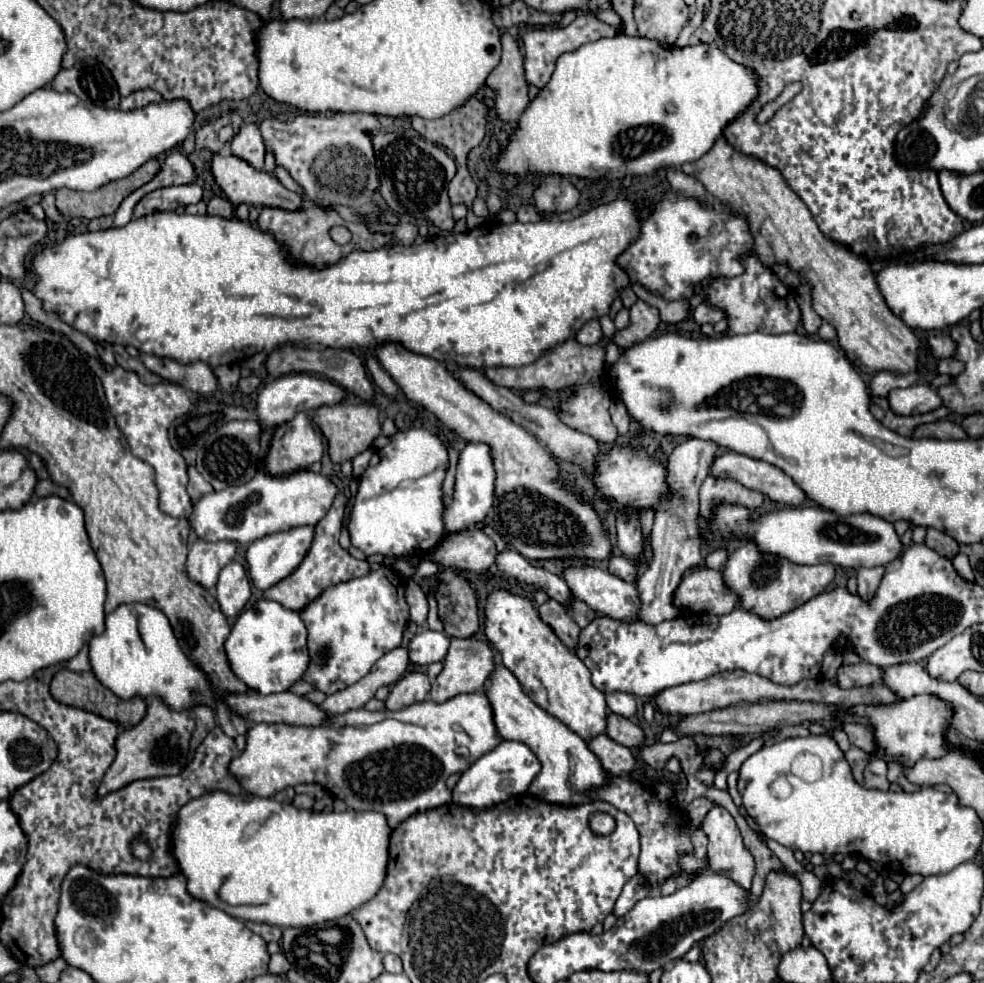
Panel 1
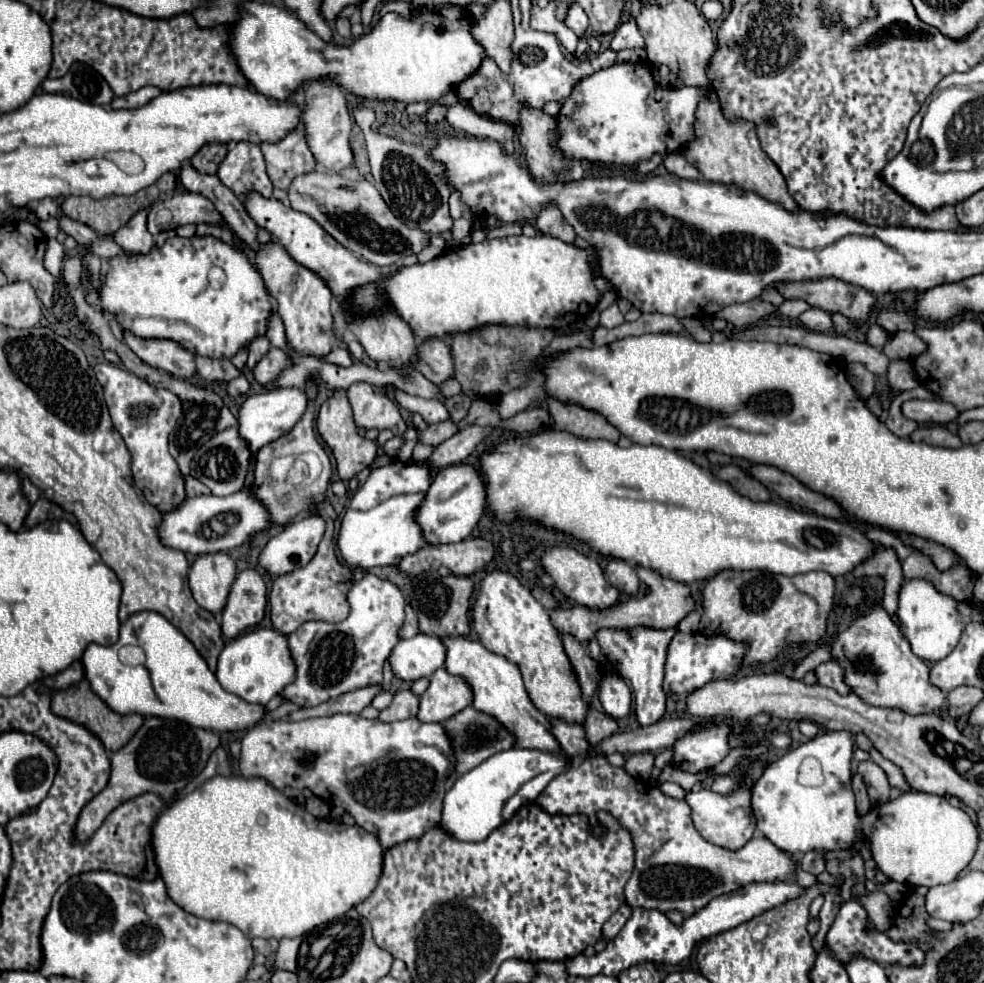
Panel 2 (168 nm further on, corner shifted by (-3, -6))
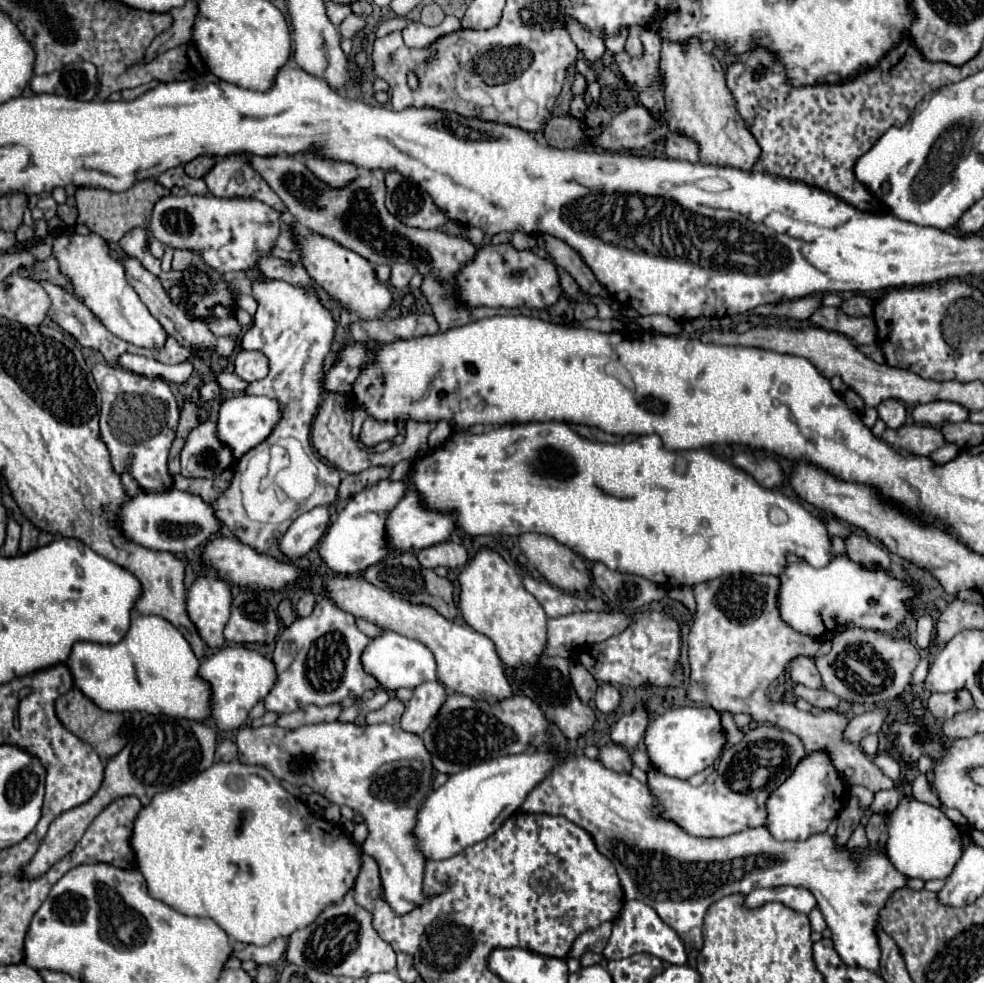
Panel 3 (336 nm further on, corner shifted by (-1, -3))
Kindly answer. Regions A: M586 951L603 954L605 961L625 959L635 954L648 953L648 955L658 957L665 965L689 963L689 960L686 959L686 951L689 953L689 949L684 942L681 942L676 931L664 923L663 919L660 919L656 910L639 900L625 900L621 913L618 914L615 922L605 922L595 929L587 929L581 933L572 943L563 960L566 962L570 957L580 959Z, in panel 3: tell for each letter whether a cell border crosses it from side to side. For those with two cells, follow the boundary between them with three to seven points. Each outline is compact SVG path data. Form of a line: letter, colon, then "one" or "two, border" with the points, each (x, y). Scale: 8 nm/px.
A: two, border (613, 922), (608, 938), (603, 953)

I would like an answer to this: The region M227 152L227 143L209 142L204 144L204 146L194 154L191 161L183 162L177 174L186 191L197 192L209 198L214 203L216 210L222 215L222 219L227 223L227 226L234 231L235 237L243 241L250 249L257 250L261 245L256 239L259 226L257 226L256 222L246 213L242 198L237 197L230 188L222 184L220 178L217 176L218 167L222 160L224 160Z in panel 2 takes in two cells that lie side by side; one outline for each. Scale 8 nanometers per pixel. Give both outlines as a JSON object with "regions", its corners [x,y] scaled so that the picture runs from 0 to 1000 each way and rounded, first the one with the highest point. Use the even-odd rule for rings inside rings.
{"regions":[[[[212,144],[207,146],[197,160],[194,161],[195,169],[206,177],[221,178],[222,170],[232,155],[232,146]]],[[[187,164],[180,177],[189,194],[205,197],[217,207],[242,244],[247,245],[254,253],[263,253],[265,248],[260,243],[263,230],[250,217],[246,201],[226,187],[221,178],[201,175],[194,164]]]]}

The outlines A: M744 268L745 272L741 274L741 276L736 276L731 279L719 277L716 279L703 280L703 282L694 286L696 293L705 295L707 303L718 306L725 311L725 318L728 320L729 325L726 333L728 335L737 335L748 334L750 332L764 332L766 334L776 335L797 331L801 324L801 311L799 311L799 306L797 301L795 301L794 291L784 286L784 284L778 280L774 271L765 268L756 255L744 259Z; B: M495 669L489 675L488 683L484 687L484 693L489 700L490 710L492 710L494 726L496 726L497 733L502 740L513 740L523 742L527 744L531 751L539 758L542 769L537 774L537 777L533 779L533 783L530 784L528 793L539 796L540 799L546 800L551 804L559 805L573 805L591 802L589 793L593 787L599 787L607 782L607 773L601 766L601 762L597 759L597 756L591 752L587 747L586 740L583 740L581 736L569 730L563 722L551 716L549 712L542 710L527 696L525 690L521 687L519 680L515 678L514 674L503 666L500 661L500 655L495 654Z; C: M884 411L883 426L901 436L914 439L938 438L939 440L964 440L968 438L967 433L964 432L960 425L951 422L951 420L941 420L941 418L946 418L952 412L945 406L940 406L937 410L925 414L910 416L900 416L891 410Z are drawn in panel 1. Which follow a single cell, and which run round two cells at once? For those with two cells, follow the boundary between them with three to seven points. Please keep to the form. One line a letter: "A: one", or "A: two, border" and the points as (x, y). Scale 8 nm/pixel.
A: one
B: one
C: two, border (940, 420), (920, 423), (911, 432), (912, 436)

